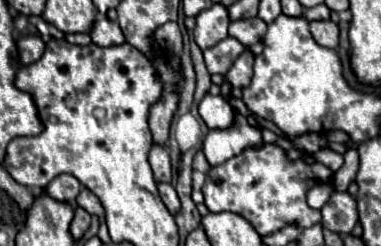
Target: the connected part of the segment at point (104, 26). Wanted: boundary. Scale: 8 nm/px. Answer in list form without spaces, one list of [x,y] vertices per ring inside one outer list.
[[[100,17],[94,23],[90,37],[92,37],[92,43],[98,47],[112,47],[112,45],[126,43],[124,33],[120,31],[120,25],[116,21],[110,21],[108,17]]]

